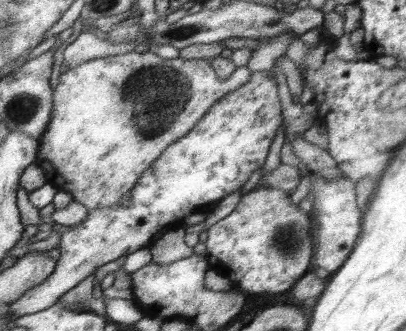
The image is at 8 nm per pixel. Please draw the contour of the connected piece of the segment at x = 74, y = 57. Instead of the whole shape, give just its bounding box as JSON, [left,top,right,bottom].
[63,33,135,69]

